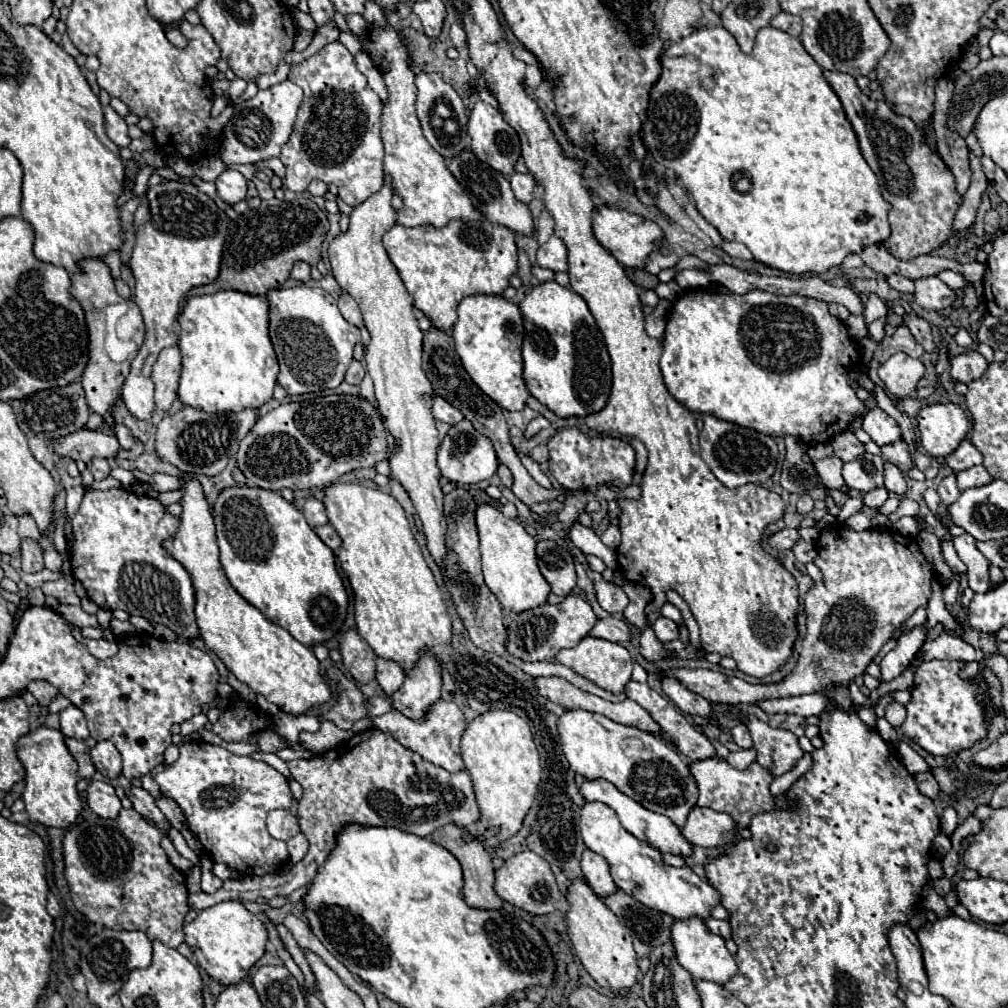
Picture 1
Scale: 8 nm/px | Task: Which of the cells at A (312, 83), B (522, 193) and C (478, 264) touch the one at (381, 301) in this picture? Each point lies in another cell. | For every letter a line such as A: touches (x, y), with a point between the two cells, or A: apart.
A: touches (372, 193)
B: apart
C: touches (395, 266)

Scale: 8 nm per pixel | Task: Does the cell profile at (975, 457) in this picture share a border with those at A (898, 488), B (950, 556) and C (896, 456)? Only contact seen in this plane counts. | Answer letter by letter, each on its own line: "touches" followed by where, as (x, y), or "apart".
A: apart
B: apart
C: apart

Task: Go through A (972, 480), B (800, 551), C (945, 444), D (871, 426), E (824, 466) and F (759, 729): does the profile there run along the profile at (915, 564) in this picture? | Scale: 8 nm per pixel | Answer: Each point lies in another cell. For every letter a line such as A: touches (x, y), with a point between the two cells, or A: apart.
A: apart
B: touches (816, 553)
C: apart
D: apart
E: apart
F: touches (730, 704)

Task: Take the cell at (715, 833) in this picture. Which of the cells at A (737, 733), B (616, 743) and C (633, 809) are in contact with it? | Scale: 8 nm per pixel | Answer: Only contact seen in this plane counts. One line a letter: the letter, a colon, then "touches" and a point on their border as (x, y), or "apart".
A: apart
B: touches (687, 816)
C: touches (686, 838)

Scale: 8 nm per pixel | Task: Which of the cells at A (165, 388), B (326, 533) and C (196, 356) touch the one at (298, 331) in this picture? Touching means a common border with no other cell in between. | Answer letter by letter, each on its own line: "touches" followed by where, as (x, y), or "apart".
A: apart
B: apart
C: touches (270, 340)

